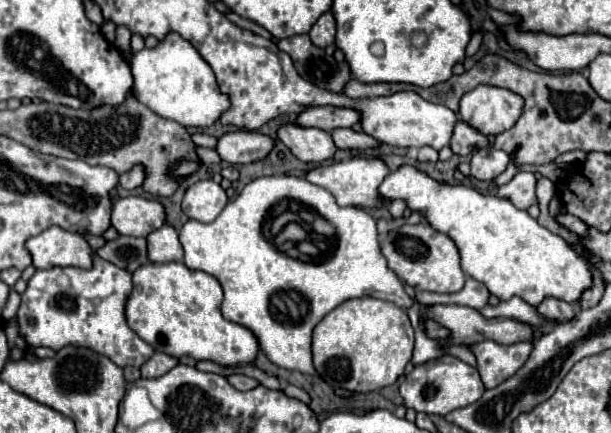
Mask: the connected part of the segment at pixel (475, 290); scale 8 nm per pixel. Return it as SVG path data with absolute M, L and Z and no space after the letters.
M466 278L466 284L460 292L454 294L432 294L432 292L416 292L414 296L420 304L460 304L460 306L470 306L470 308L482 308L488 304L490 292L488 288L474 280L474 278Z

